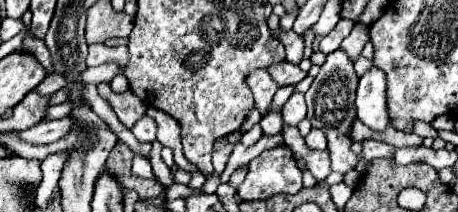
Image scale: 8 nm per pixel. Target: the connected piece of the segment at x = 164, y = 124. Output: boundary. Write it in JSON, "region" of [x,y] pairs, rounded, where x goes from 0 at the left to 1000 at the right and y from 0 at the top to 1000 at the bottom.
{"region":[[[325,500],[321,528],[325,528],[325,547],[330,547],[330,557],[343,575],[343,594],[347,594],[347,613],[343,613],[343,660],[347,660],[356,689],[378,698],[382,774],[386,774],[395,802],[417,811],[417,858],[413,858],[413,877],[417,877],[417,887],[434,887],[434,877],[439,877],[439,811],[434,811],[434,792],[430,792],[426,774],[417,774],[417,764],[400,736],[400,717],[395,717],[395,604],[391,604],[386,566],[378,566],[369,538],[360,538],[356,519],[334,509],[334,500]]]}

